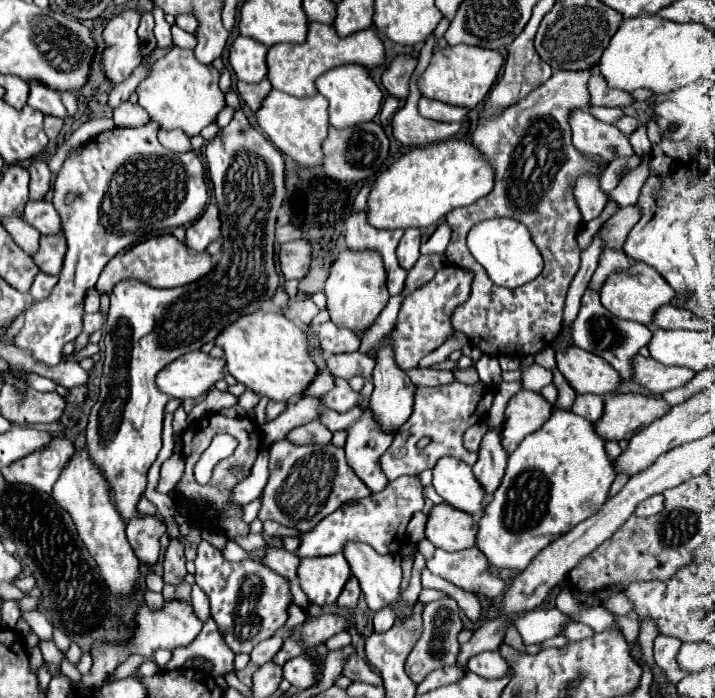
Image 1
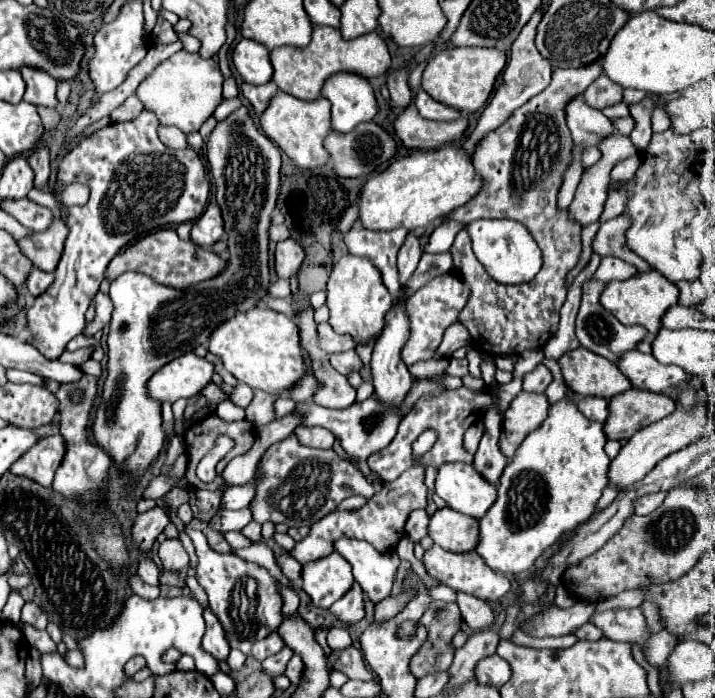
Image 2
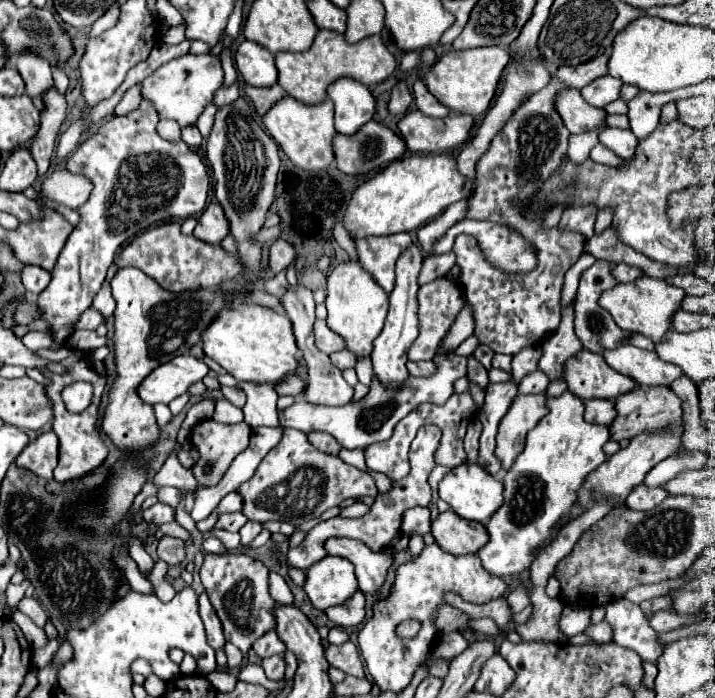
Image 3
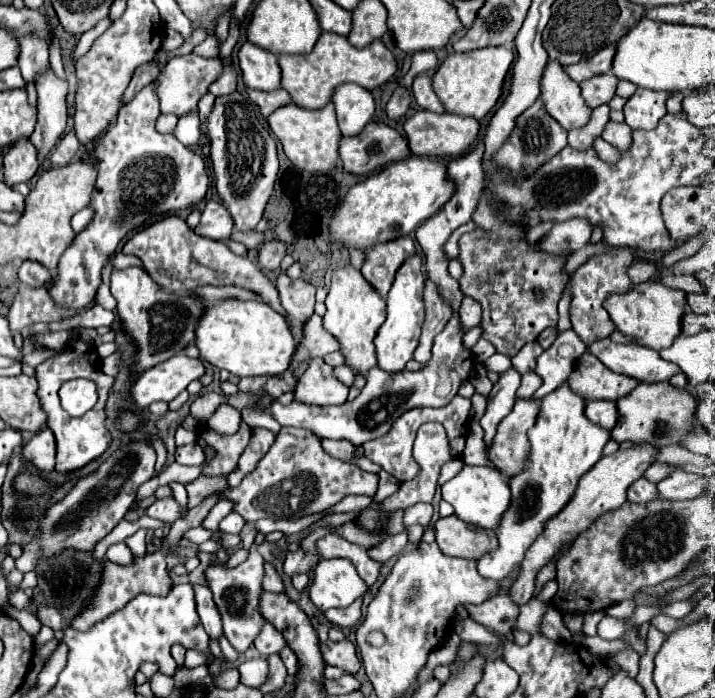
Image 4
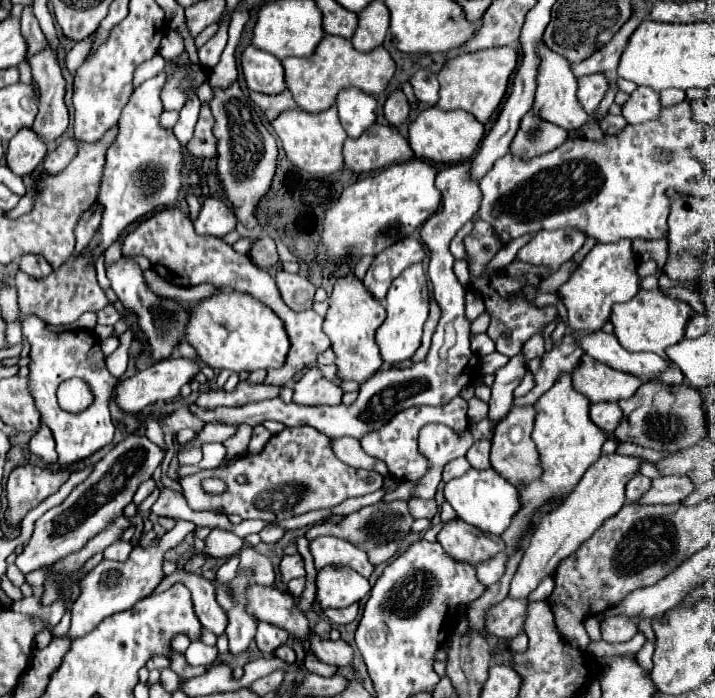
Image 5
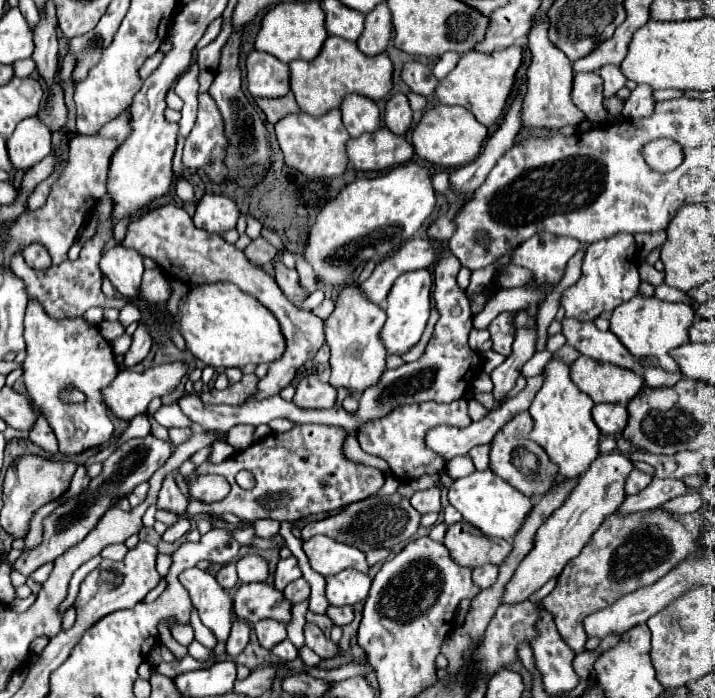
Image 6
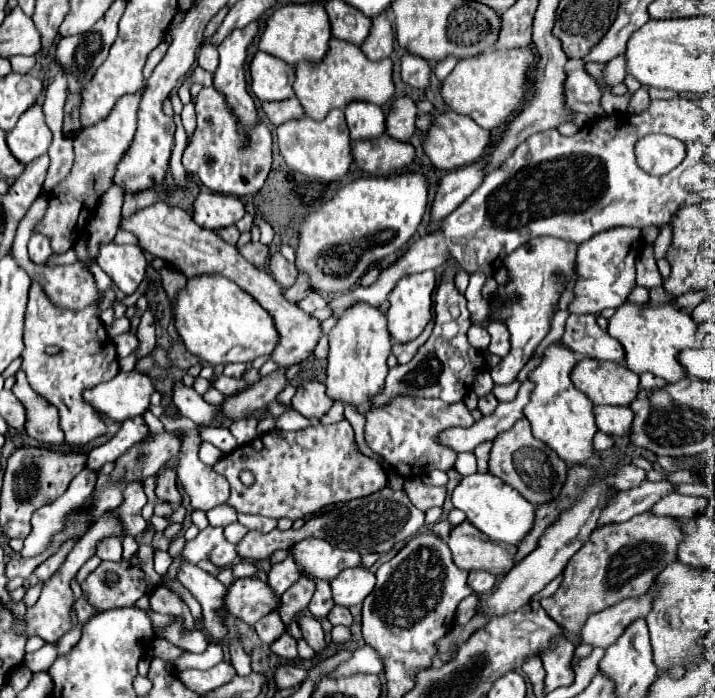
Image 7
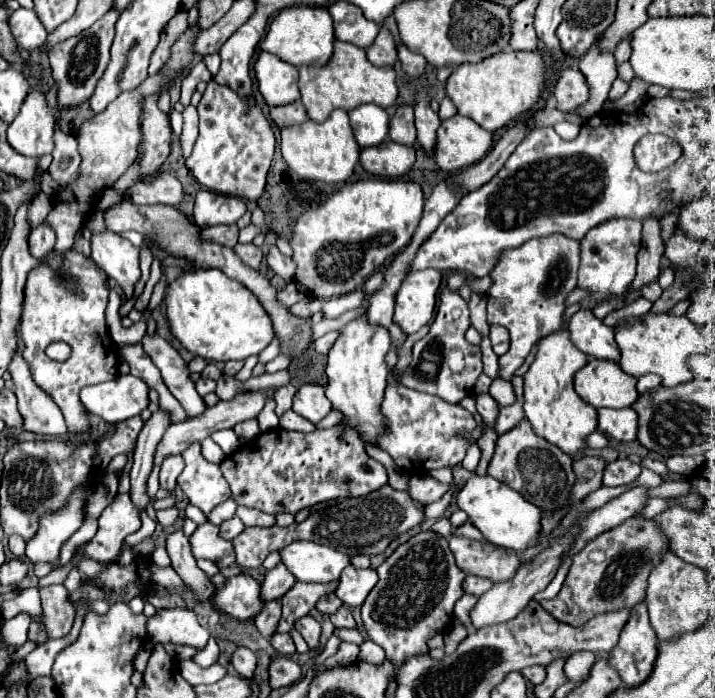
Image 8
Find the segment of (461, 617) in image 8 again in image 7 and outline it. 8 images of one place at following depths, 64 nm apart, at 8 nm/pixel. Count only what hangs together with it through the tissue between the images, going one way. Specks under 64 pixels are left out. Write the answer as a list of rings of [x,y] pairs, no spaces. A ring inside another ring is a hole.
[[[476,594],[464,598],[456,609],[455,623],[458,625],[466,625],[475,614],[478,602]]]

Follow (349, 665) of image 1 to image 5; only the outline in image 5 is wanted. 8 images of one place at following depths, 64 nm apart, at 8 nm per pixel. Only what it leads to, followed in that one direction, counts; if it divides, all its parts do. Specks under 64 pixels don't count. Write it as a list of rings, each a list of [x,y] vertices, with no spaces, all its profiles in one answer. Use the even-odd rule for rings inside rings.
[[[316,632],[310,634],[310,650],[316,654],[316,658],[324,664],[332,666],[348,666],[352,664],[354,652],[344,640],[322,640]]]

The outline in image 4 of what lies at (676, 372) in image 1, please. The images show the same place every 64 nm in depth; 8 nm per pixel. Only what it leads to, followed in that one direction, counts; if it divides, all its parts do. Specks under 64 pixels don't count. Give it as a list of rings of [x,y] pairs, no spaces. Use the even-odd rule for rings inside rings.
[[[610,338],[588,344],[586,348],[610,370],[632,376],[640,382],[664,382],[678,372],[678,366],[664,360],[658,352],[650,348],[638,348],[632,344],[616,344]]]

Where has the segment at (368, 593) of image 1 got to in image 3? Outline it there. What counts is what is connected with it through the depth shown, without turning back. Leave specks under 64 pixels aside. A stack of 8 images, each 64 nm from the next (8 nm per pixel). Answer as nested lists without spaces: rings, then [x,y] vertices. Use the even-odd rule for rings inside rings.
[[[330,538],[326,540],[324,550],[330,556],[348,558],[356,566],[356,578],[360,582],[360,590],[370,594],[376,594],[378,588],[384,584],[386,572],[392,564],[390,554],[374,552],[364,544],[360,544],[358,540],[350,540],[350,538]]]

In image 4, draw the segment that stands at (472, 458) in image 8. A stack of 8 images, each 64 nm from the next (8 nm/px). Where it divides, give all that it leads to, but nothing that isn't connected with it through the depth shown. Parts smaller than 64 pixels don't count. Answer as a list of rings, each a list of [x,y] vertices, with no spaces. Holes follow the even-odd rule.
[[[454,458],[454,460],[450,460],[450,462],[446,462],[444,466],[442,466],[442,472],[440,472],[440,478],[438,478],[438,484],[442,486],[444,482],[448,482],[450,478],[454,478],[460,470],[464,468],[464,462],[460,460],[460,458]]]

